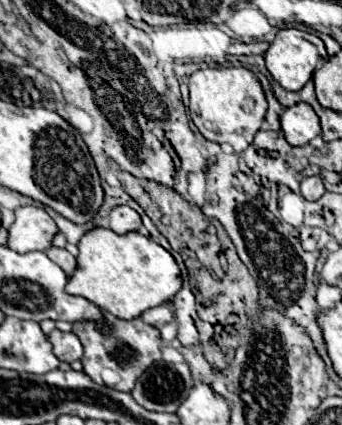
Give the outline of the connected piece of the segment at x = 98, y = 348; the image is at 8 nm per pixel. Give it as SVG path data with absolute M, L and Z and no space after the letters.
M109 317L109 323L113 323L113 335L101 335L101 331L97 331L97 327L93 327L93 323L73 323L73 333L81 339L83 343L83 373L89 375L95 383L105 385L103 381L103 371L111 369L117 373L119 383L113 385L113 389L117 391L131 391L135 387L135 381L141 377L141 373L145 369L149 369L155 361L161 359L161 333L157 327L149 327L143 319L131 319L131 321L123 321L117 317Z

